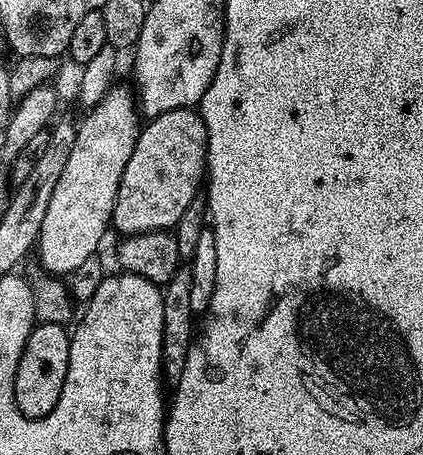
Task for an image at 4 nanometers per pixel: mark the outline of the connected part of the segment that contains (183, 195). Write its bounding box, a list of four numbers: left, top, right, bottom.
[112,108,206,238]

